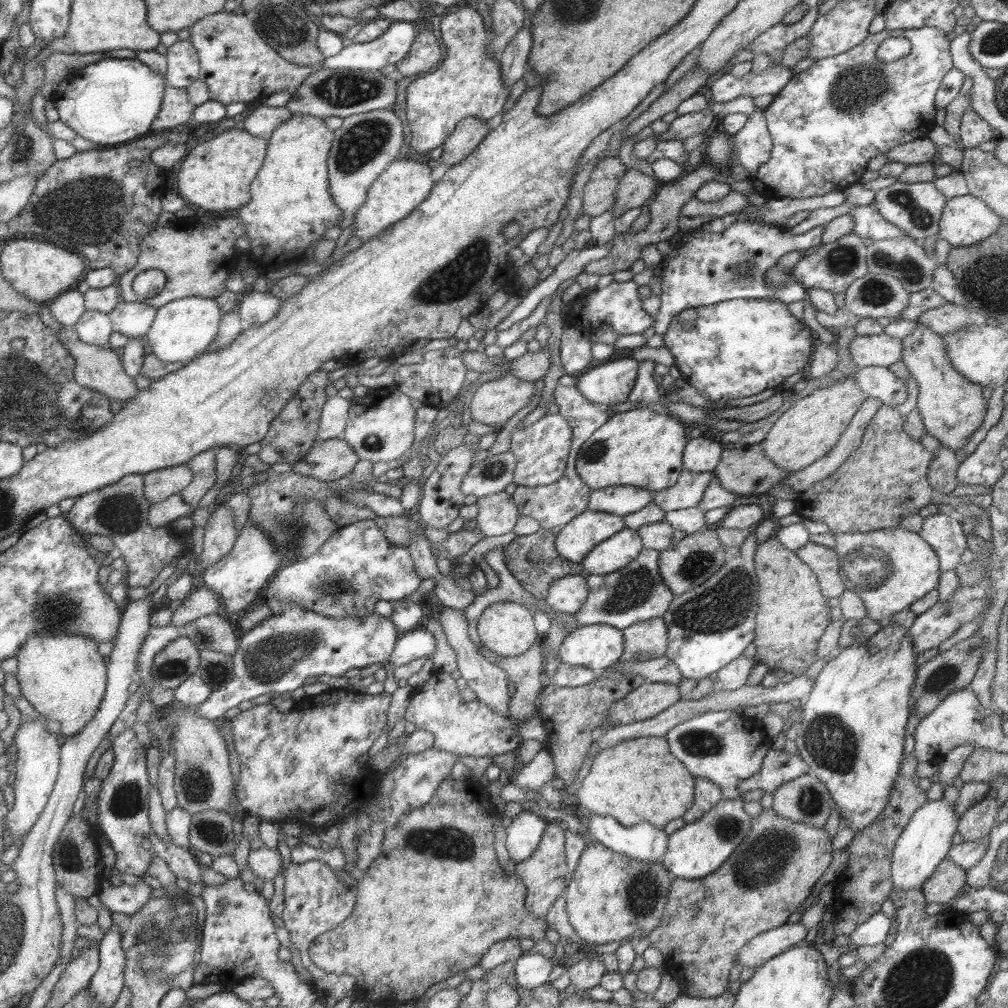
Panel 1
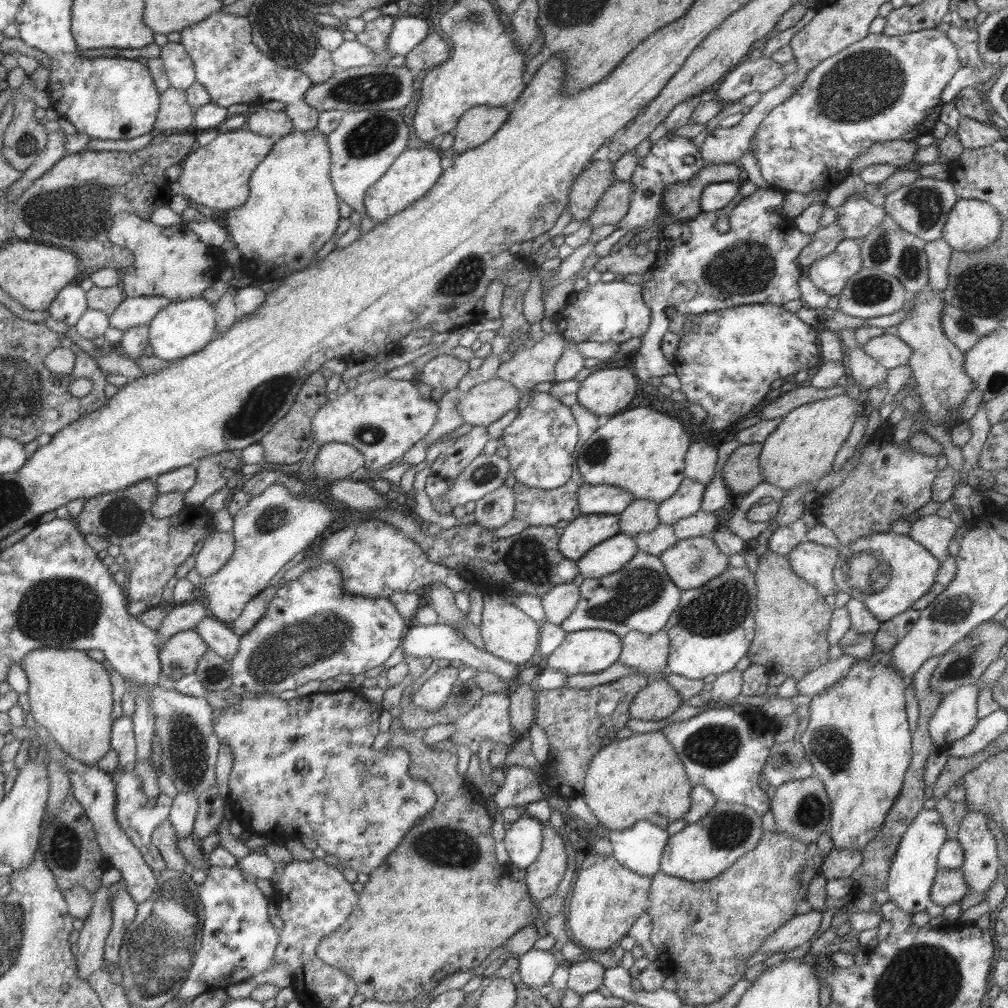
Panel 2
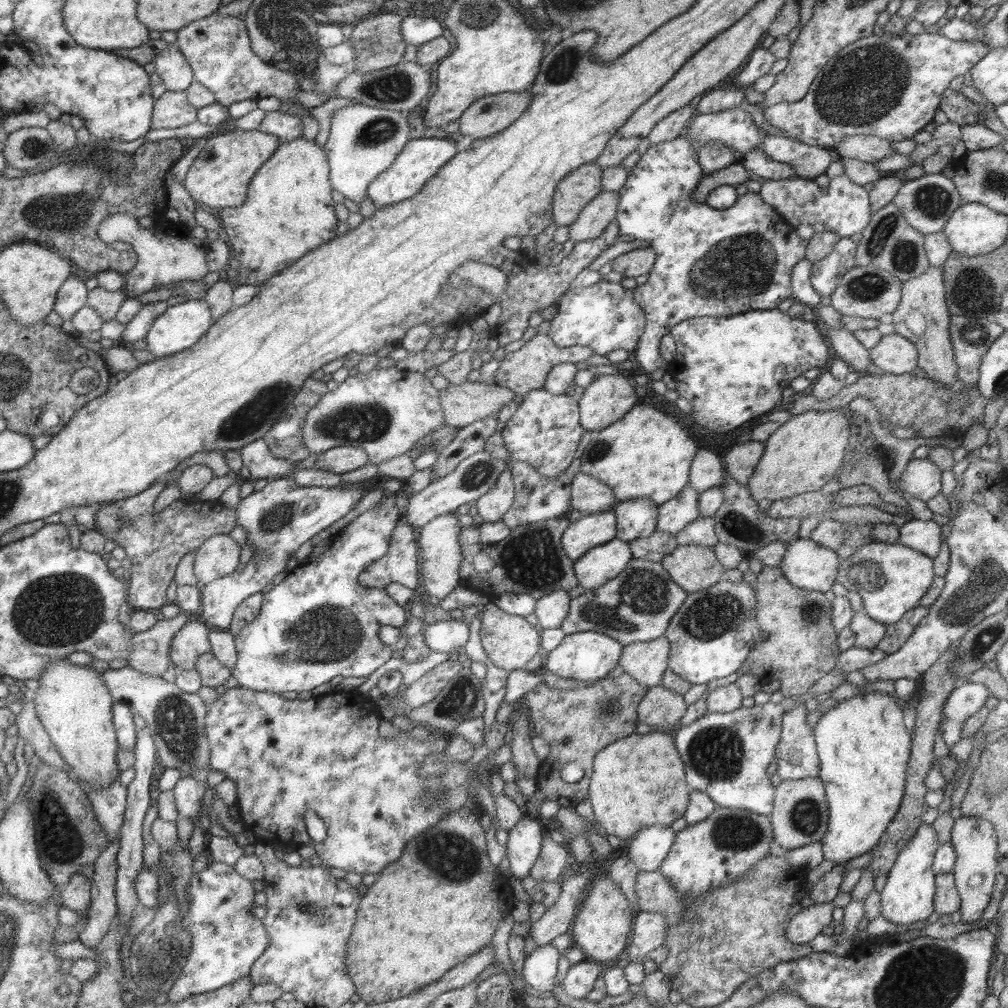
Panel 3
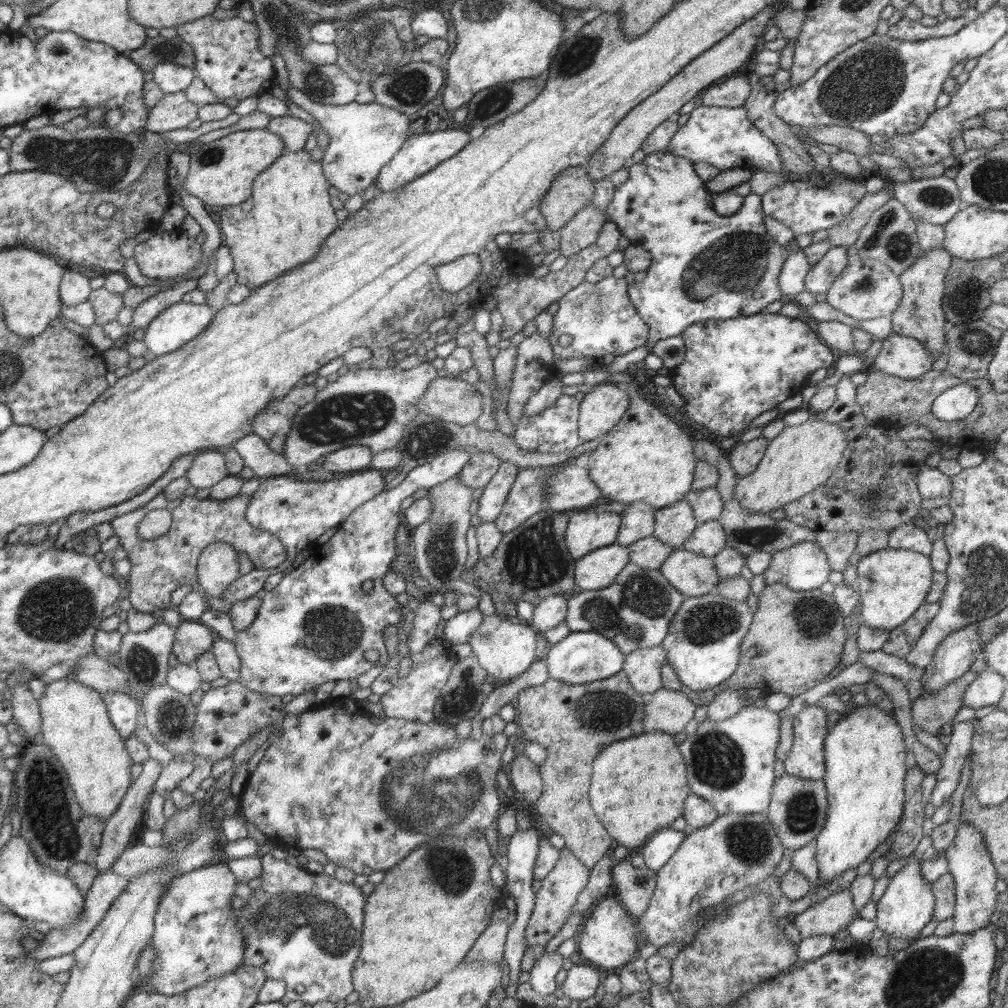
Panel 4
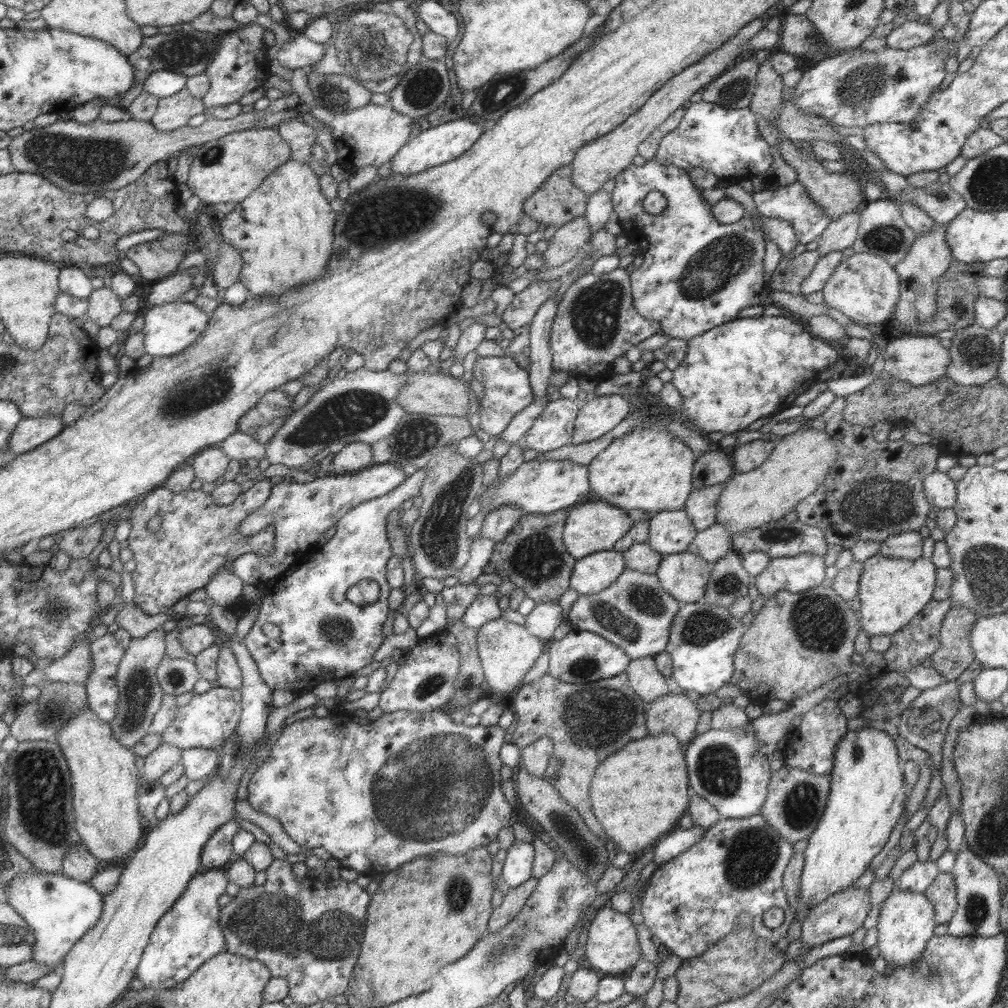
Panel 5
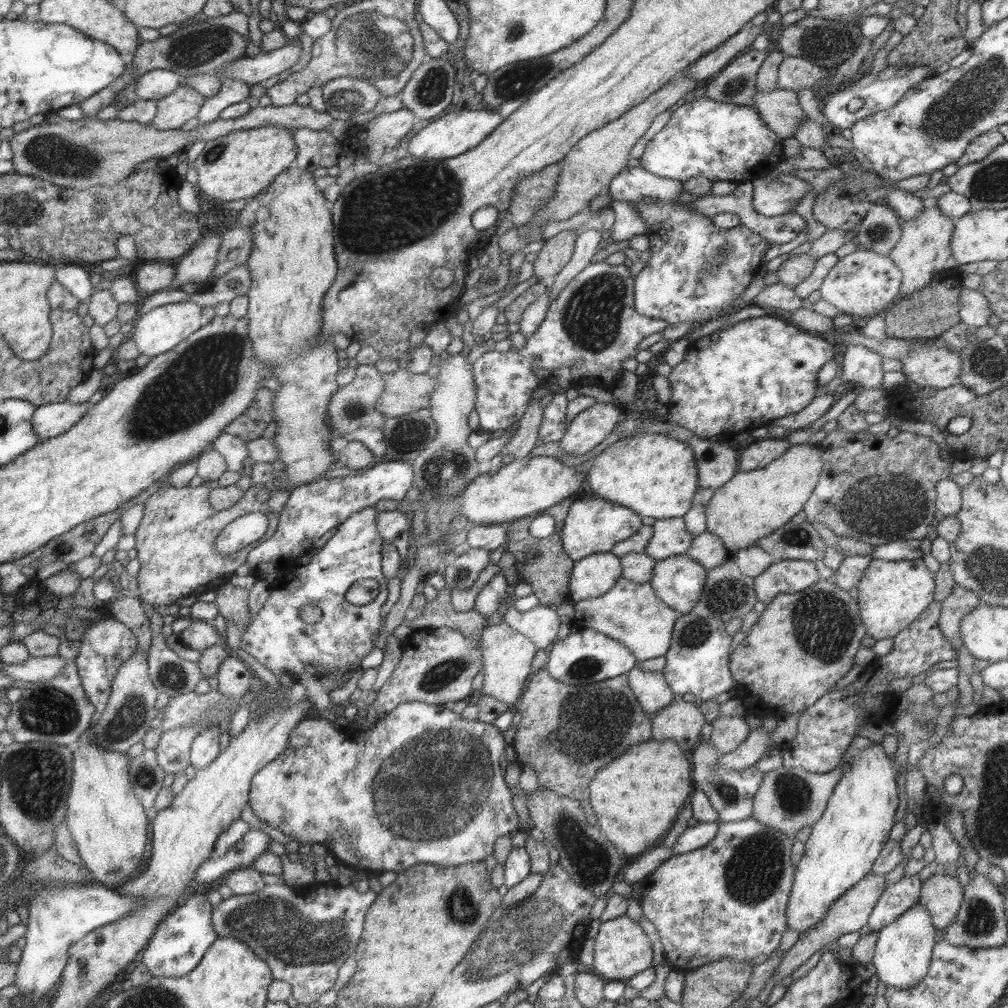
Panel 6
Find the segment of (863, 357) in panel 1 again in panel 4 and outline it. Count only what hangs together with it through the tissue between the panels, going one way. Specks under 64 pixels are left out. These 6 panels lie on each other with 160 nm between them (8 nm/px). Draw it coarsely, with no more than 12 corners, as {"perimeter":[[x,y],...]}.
{"perimeter":[[892,333],[870,363],[884,374],[913,380],[931,353],[915,338]]}

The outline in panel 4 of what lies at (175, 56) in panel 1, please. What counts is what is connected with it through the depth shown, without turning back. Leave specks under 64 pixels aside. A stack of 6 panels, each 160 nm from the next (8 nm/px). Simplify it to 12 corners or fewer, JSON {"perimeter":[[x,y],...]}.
{"perimeter":[[163,61],[152,79],[164,94],[184,91],[193,68]]}

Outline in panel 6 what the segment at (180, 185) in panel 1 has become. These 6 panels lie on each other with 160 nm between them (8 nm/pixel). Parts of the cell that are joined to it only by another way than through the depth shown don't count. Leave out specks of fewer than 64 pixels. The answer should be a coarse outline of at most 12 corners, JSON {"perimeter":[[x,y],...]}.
{"perimeter":[[275,125],[208,140],[195,188],[221,202],[253,198],[297,154]]}

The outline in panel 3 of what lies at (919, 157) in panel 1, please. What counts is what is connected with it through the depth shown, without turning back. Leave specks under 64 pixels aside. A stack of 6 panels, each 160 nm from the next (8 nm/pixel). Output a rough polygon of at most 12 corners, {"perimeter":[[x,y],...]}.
{"perimeter":[[844,136],[833,146],[839,158],[869,164],[894,153],[887,139]]}

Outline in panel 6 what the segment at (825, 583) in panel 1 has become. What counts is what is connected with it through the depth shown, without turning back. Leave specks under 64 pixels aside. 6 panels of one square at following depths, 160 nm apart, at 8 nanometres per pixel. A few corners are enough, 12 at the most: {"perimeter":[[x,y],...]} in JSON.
{"perimeter":[[813,561],[772,562],[754,578],[756,600],[801,592],[820,578]]}

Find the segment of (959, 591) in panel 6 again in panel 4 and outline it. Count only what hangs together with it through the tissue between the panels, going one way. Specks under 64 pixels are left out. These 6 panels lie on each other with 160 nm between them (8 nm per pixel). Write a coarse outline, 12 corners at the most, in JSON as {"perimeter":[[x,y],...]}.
{"perimeter":[[976,624],[949,633],[922,669],[936,692],[971,668],[982,652]]}

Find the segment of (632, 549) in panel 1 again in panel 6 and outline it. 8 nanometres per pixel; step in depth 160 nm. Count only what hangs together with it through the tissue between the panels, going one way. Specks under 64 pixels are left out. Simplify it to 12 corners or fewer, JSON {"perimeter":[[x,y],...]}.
{"perimeter":[[611,551],[574,561],[569,600],[607,593],[622,576]]}

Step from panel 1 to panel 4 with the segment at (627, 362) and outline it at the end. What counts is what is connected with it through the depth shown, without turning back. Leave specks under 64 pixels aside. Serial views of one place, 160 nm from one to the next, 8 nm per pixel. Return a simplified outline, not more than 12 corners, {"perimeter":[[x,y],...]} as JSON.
{"perimeter":[[597,384],[578,406],[578,437],[607,434],[629,406],[627,389]]}

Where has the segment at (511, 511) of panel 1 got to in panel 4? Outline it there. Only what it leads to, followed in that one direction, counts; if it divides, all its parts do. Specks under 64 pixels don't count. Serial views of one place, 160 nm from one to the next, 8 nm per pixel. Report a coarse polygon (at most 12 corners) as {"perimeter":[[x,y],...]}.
{"perimeter":[[501,461],[482,488],[476,512],[497,518],[519,469]]}

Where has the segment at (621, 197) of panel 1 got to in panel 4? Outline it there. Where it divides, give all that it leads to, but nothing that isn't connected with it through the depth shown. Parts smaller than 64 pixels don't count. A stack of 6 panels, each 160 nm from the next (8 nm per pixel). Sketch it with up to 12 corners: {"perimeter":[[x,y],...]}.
{"perimeter":[[593,204],[559,229],[560,254],[593,244],[606,215]]}

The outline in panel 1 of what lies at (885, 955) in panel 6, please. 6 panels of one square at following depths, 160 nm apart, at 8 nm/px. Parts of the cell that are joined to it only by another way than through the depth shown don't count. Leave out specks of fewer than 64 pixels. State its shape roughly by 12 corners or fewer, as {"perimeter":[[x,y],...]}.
{"perimeter":[[915,810],[892,850],[892,885],[919,889],[947,858],[957,813]]}

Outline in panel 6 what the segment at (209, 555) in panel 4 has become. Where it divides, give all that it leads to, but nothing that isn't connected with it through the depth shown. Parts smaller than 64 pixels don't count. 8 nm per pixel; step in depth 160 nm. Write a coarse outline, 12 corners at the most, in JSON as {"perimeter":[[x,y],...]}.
{"perimeter":[[220,584],[214,602],[219,614],[243,630],[251,620],[248,592]]}

